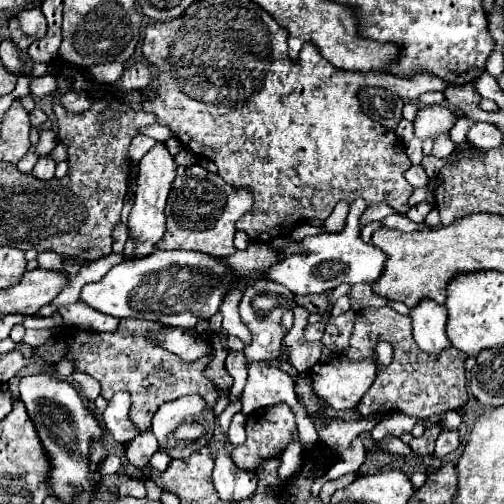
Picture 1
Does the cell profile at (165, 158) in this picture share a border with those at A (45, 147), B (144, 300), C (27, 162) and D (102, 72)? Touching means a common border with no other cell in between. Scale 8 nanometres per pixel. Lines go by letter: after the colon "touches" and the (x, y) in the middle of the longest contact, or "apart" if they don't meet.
A: apart
B: touches (143, 256)
C: apart
D: apart

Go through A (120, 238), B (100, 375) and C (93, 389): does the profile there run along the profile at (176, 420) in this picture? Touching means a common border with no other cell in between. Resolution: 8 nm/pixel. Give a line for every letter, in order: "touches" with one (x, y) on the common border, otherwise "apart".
A: apart
B: touches (177, 398)
C: apart

